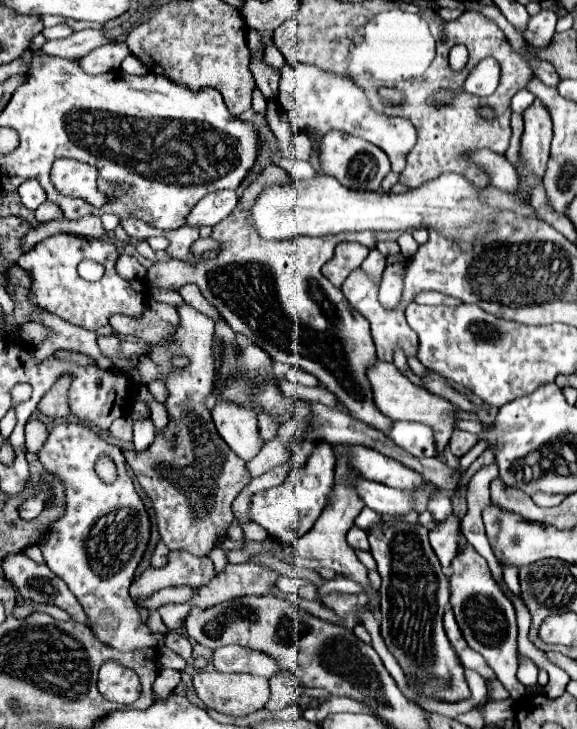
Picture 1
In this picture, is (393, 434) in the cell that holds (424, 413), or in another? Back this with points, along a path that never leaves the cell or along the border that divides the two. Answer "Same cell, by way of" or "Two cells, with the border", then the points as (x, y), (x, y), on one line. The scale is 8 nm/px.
Two cells, with the border (392, 421), (417, 422), (429, 426), (433, 432), (433, 439), (435, 439), (435, 449), (437, 452), (437, 456)

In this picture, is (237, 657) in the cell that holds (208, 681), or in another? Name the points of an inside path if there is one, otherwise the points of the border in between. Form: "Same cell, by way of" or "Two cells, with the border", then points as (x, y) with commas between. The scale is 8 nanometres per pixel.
Two cells, with the border (214, 670), (225, 673), (248, 673), (256, 676), (264, 676), (264, 678), (269, 679)

